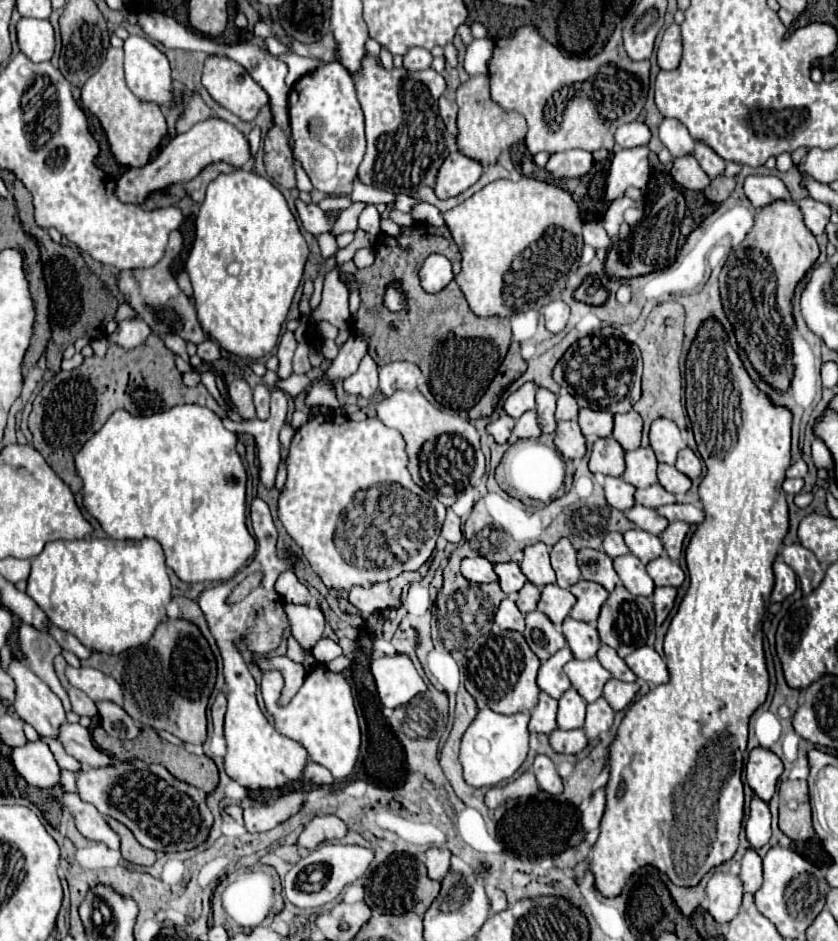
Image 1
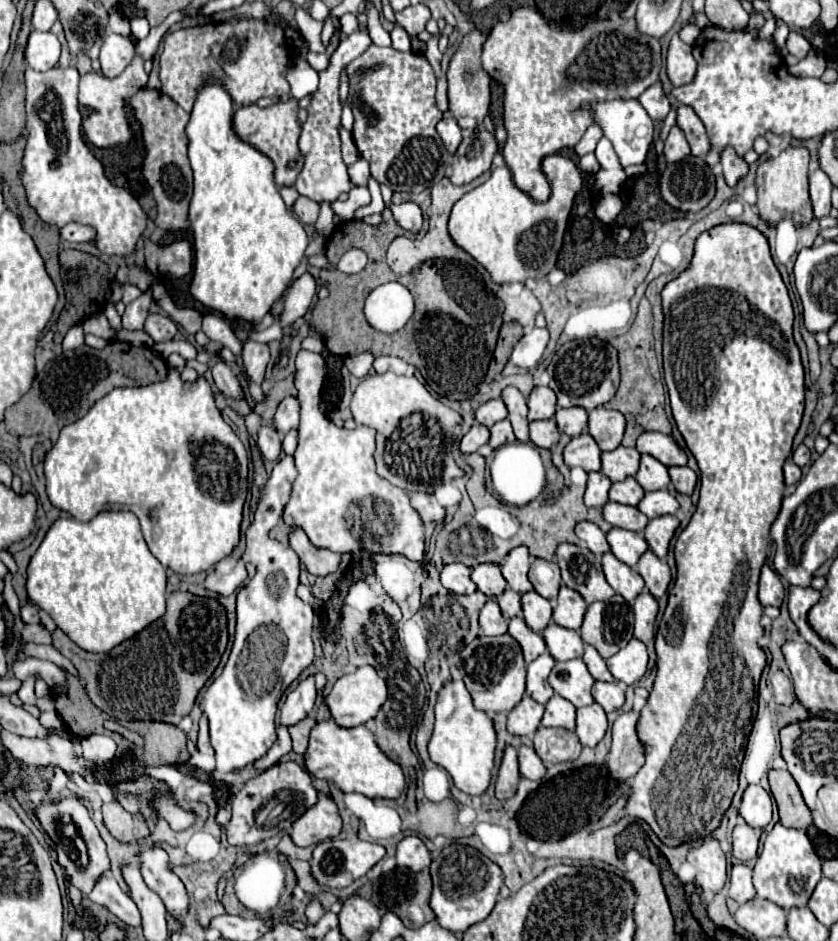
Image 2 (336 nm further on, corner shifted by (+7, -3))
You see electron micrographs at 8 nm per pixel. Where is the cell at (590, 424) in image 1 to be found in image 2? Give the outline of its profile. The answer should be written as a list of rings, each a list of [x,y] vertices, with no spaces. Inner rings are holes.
[[[577,406],[575,408],[559,408],[555,414],[555,422],[557,422],[561,432],[575,438],[587,430],[589,416],[587,416],[587,410],[577,408]]]

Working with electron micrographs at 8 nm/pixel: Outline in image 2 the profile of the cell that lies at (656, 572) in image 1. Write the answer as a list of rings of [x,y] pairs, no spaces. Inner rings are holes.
[[[647,550],[639,564],[637,564],[637,572],[643,576],[645,580],[645,586],[647,590],[655,596],[655,598],[661,598],[667,588],[669,588],[669,582],[671,582],[671,572],[669,572],[669,566],[665,560],[659,560],[655,558],[655,554],[651,554],[651,550]]]

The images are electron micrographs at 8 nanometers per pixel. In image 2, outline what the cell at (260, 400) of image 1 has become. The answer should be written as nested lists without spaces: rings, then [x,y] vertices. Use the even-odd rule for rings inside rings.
[[[261,426],[259,430],[259,438],[257,438],[257,448],[263,454],[265,460],[275,462],[281,454],[281,436],[275,428],[271,426]]]

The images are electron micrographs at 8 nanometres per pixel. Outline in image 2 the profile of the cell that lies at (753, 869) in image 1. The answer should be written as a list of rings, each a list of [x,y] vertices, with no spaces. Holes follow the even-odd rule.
[[[735,864],[733,866],[729,896],[739,904],[755,898],[755,888],[753,888],[753,880],[751,880],[751,868],[747,864]]]

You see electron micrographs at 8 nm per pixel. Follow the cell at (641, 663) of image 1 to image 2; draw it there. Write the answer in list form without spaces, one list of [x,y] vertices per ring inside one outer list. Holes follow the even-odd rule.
[[[633,638],[625,648],[621,648],[615,656],[607,660],[609,672],[615,676],[615,680],[633,686],[641,680],[641,676],[647,670],[647,650],[645,644]]]

